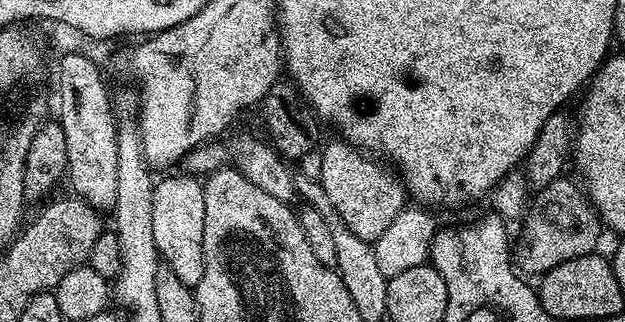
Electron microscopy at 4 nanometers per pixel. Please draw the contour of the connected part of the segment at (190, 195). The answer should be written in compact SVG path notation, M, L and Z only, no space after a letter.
M185 172L174 174L171 178L158 178L152 192L152 236L156 240L156 248L161 261L188 287L200 284L200 276L204 276L204 192L203 183L197 177Z

